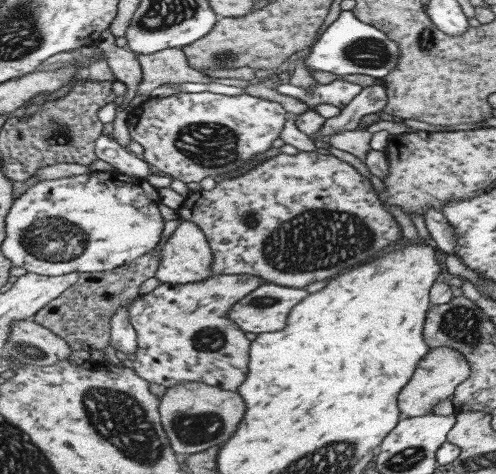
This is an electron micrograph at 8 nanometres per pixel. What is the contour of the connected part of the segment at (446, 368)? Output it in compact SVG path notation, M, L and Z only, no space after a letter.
M451 348L429 349L428 354L417 364L411 379L401 388L397 399L397 408L401 417L423 416L431 413L437 402L453 395L455 387L469 376L467 362Z

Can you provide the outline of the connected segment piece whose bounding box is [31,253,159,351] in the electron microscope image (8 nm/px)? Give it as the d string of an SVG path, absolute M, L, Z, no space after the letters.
M147 253L139 256L135 262L111 270L79 273L75 284L37 310L31 320L63 339L70 351L102 351L108 346L113 312L138 297L137 288L147 278L156 276L158 264L157 257Z

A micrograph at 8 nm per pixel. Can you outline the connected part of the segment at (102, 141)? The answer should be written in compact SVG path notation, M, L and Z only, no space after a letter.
M99 135L95 139L93 154L97 160L107 162L121 174L143 179L150 175L147 163L121 147L111 135Z

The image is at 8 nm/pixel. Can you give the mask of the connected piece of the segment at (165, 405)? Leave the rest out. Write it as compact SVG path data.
M181 382L169 386L158 398L159 422L176 455L187 456L210 446L223 444L243 414L243 402L237 392L220 390L199 382Z

